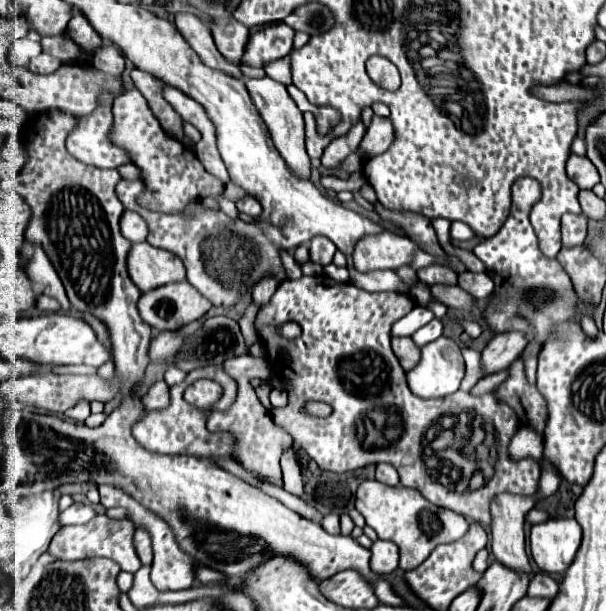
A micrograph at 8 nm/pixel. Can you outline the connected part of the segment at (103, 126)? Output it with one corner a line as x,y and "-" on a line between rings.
107,101
103,109
95,109
91,117
77,117
75,129
67,137
67,151
93,167
117,169
123,163
129,163
129,155
115,147
107,133
113,125
111,115
113,101

